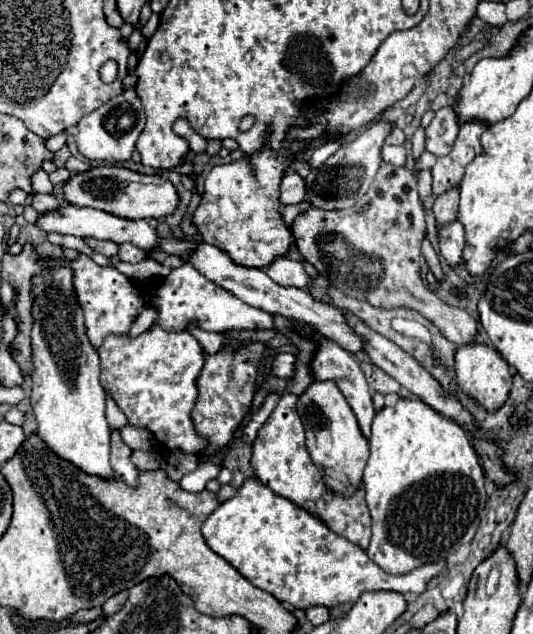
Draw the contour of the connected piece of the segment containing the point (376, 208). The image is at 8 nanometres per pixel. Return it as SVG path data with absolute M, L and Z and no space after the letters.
M384 162L370 190L354 206L346 210L318 210L316 206L310 206L294 220L292 236L304 260L310 262L318 270L318 274L328 278L332 284L338 284L338 290L342 290L346 296L366 300L372 306L386 308L386 310L392 308L416 310L424 318L428 318L442 332L442 336L446 336L456 346L470 344L476 334L476 320L466 310L444 304L432 290L428 290L422 284L420 248L422 248L422 238L426 236L424 216L426 214L418 200L418 182L414 174L408 168Z

